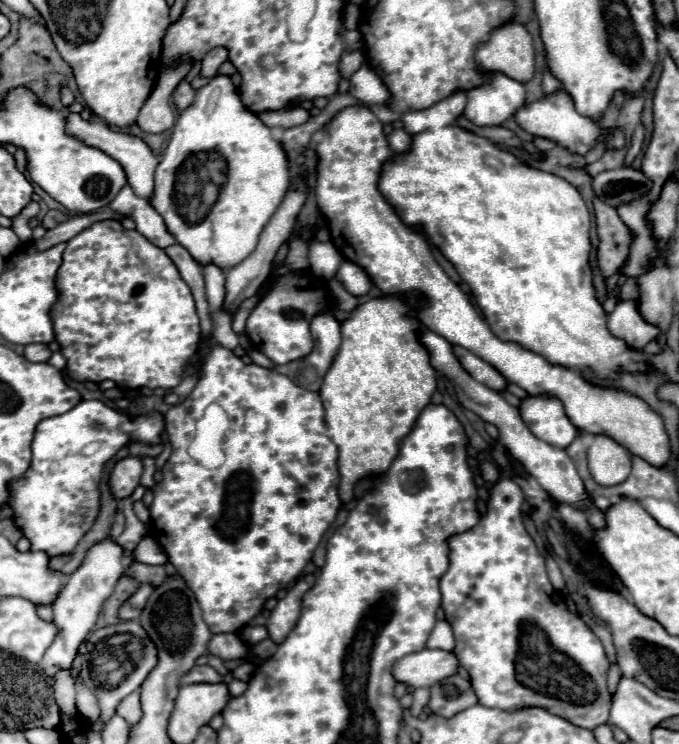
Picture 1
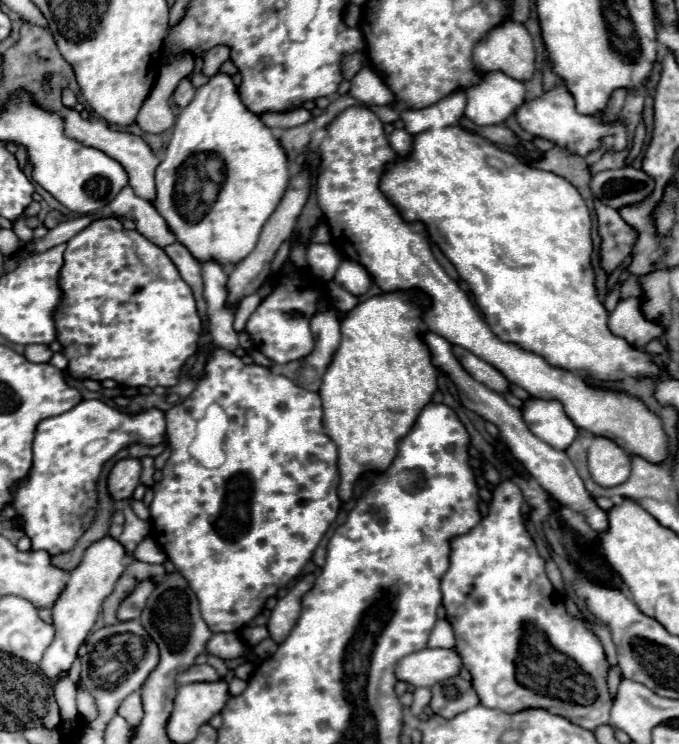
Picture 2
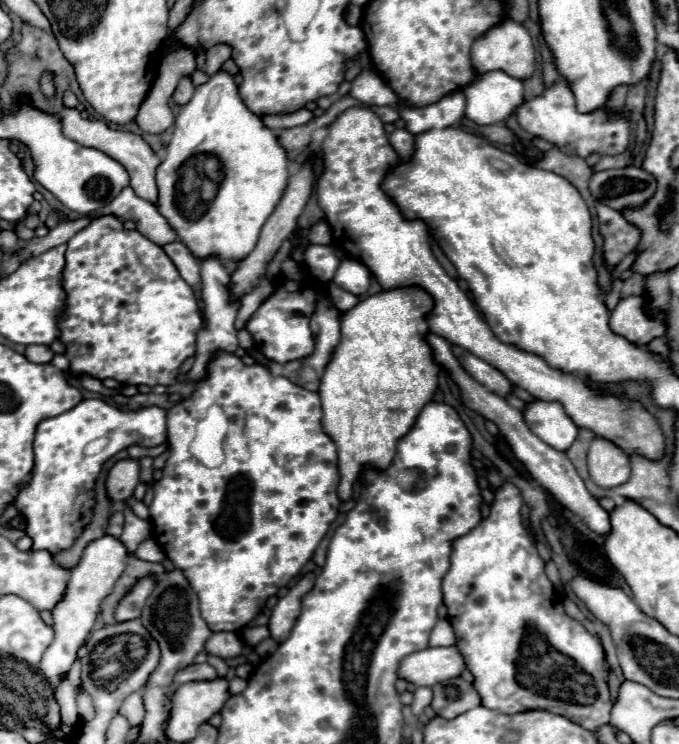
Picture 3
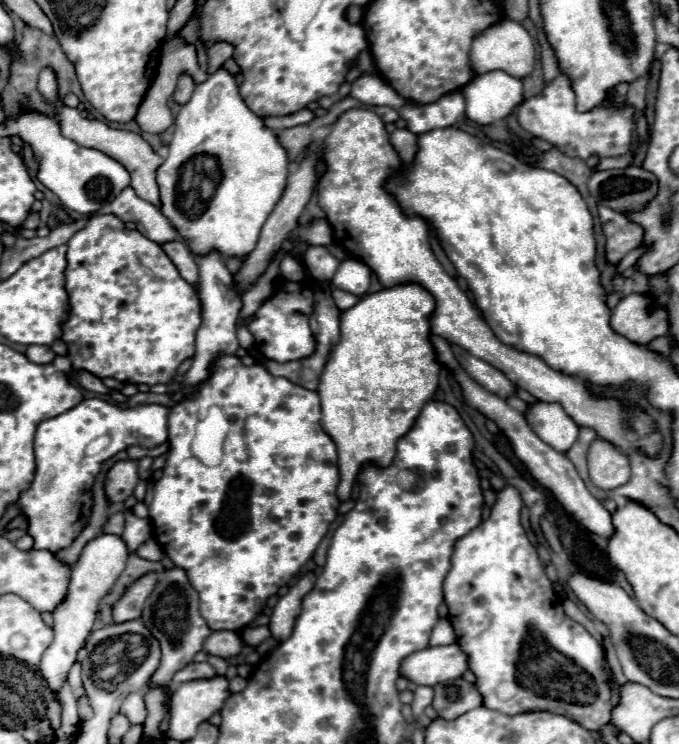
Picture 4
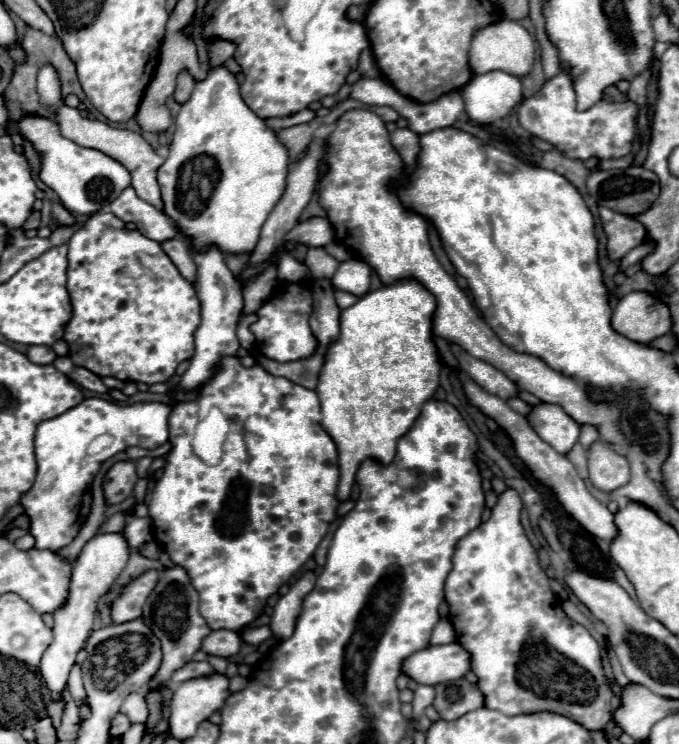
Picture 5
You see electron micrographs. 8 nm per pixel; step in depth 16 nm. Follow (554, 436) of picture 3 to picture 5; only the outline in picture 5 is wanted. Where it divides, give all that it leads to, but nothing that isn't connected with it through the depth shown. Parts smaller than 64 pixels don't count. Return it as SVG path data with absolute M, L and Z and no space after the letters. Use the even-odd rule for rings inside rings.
M558 404L534 406L528 422L536 430L536 434L544 442L552 444L560 454L568 454L578 442L580 424L570 418Z

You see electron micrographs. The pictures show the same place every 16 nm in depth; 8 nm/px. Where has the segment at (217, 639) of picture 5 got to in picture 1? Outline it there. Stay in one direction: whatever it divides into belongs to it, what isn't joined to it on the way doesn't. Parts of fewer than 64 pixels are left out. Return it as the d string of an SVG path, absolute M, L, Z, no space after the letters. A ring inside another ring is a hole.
M214 634L208 642L208 652L222 660L236 660L246 656L246 644L238 634Z

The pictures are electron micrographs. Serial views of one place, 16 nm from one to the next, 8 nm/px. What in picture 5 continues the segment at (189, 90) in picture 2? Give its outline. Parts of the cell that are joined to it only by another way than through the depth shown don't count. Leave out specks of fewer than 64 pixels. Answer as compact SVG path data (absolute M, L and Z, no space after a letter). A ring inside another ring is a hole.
M182 70L182 72L178 74L176 92L174 92L176 102L184 102L184 100L188 100L188 96L190 96L192 88L194 88L194 78L192 78L192 74L190 74L188 70Z

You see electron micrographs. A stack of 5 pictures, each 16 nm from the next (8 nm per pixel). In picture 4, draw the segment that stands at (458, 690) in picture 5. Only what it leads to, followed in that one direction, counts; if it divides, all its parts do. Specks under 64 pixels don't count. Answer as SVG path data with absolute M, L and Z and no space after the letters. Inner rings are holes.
M466 678L436 684L434 692L436 696L432 706L444 720L456 720L456 716L462 716L464 712L482 706L482 696L478 688Z

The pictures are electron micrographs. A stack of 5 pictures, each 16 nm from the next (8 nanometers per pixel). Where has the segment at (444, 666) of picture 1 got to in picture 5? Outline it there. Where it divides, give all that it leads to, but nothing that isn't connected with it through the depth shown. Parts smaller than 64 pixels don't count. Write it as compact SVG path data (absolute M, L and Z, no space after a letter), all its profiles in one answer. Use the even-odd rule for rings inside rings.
M460 642L428 646L404 660L402 670L418 684L440 684L460 680L472 670L472 656Z

